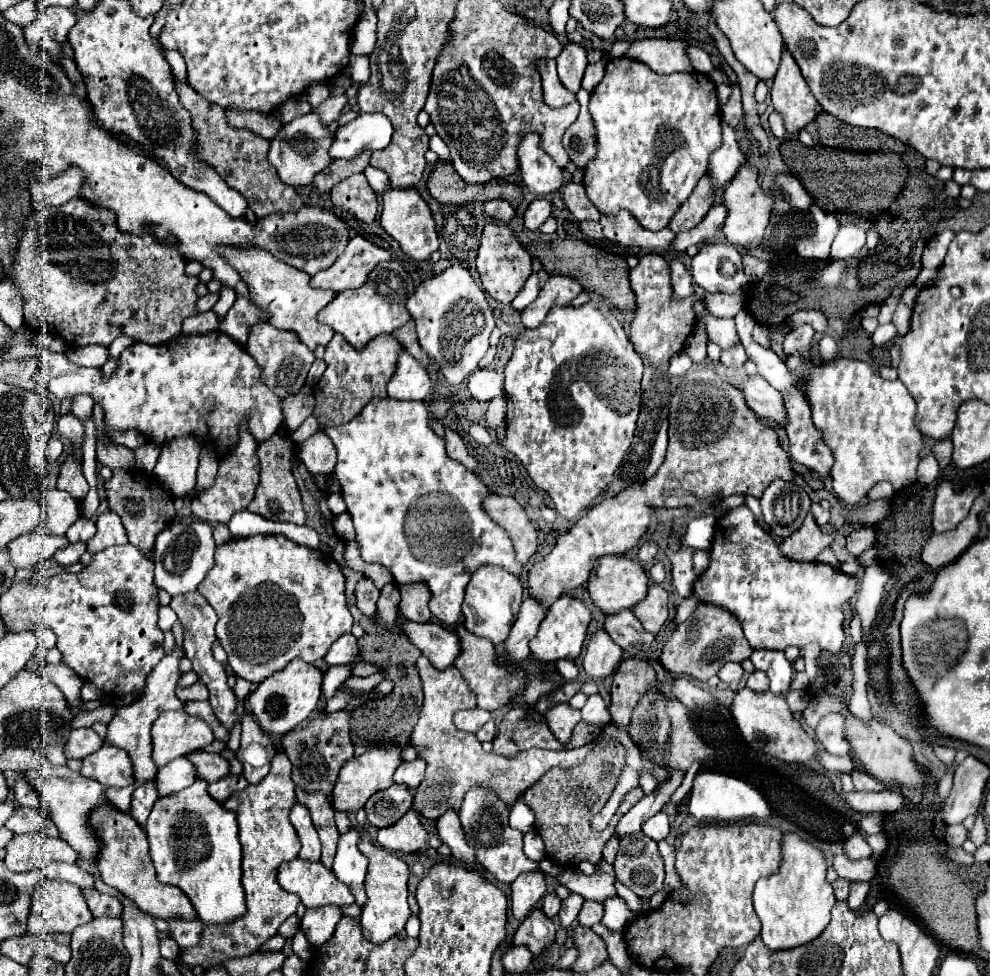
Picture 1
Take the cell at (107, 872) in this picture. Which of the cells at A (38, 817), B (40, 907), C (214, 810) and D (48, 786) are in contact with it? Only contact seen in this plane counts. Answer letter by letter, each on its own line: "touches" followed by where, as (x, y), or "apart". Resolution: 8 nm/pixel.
A: apart
B: apart
C: touches (165, 882)
D: touches (99, 833)

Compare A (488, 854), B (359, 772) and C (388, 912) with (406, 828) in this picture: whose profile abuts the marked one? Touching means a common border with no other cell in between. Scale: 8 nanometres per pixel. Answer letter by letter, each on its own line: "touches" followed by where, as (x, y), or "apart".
A: apart
B: apart
C: touches (386, 848)

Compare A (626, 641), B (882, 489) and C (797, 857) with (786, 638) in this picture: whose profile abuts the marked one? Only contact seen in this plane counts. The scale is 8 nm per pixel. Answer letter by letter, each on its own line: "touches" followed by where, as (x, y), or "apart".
A: apart
B: apart
C: apart

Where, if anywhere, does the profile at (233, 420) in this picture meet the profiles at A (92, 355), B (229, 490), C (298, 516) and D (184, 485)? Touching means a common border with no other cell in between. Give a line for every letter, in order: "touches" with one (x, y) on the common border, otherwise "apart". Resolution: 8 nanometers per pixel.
A: touches (77, 363)
B: touches (234, 445)
C: touches (267, 438)
D: touches (182, 436)

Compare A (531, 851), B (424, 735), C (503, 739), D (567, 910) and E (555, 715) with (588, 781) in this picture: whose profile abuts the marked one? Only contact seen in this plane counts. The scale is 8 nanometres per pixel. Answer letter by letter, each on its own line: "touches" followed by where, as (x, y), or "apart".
A: touches (541, 839)
B: touches (609, 794)
C: apart
D: apart
E: apart

